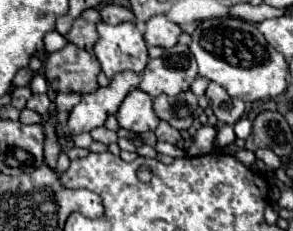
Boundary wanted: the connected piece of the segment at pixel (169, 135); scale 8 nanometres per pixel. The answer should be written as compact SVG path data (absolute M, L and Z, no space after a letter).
M160 121L158 129L154 133L156 133L158 141L166 141L166 143L172 143L172 145L176 145L180 141L180 131L170 127L166 121Z

